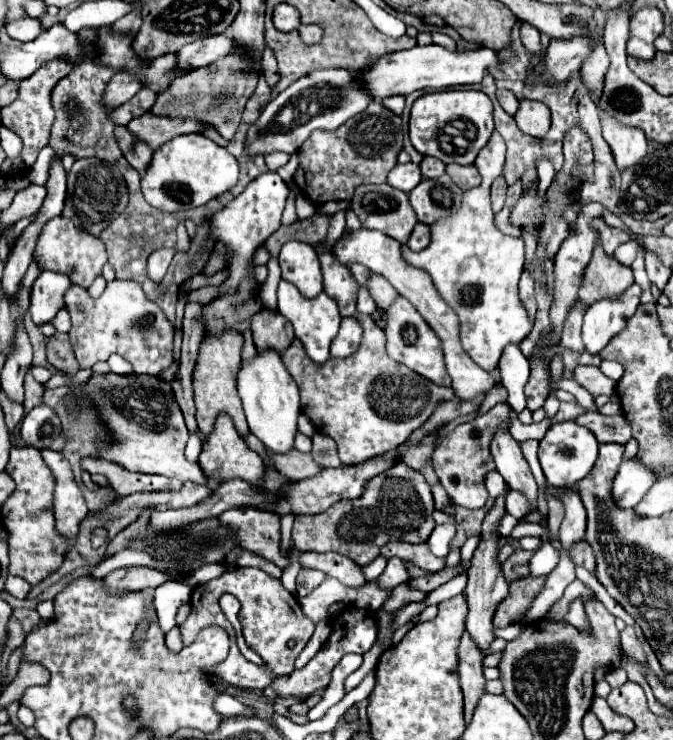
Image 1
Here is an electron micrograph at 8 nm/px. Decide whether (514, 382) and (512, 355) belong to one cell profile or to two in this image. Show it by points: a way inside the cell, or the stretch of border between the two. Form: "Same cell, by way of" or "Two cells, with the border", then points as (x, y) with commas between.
Same cell, by way of (514, 369)

